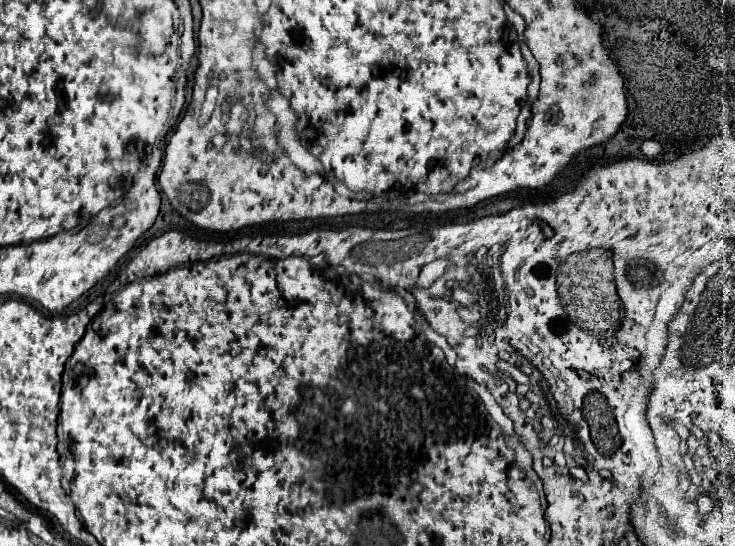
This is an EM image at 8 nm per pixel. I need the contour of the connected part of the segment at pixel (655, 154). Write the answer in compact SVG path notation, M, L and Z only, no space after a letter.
M647 140L647 142L641 146L641 152L643 152L643 156L645 156L645 158L655 160L655 158L659 158L659 156L661 156L665 150L663 150L663 146L659 146L657 142Z

